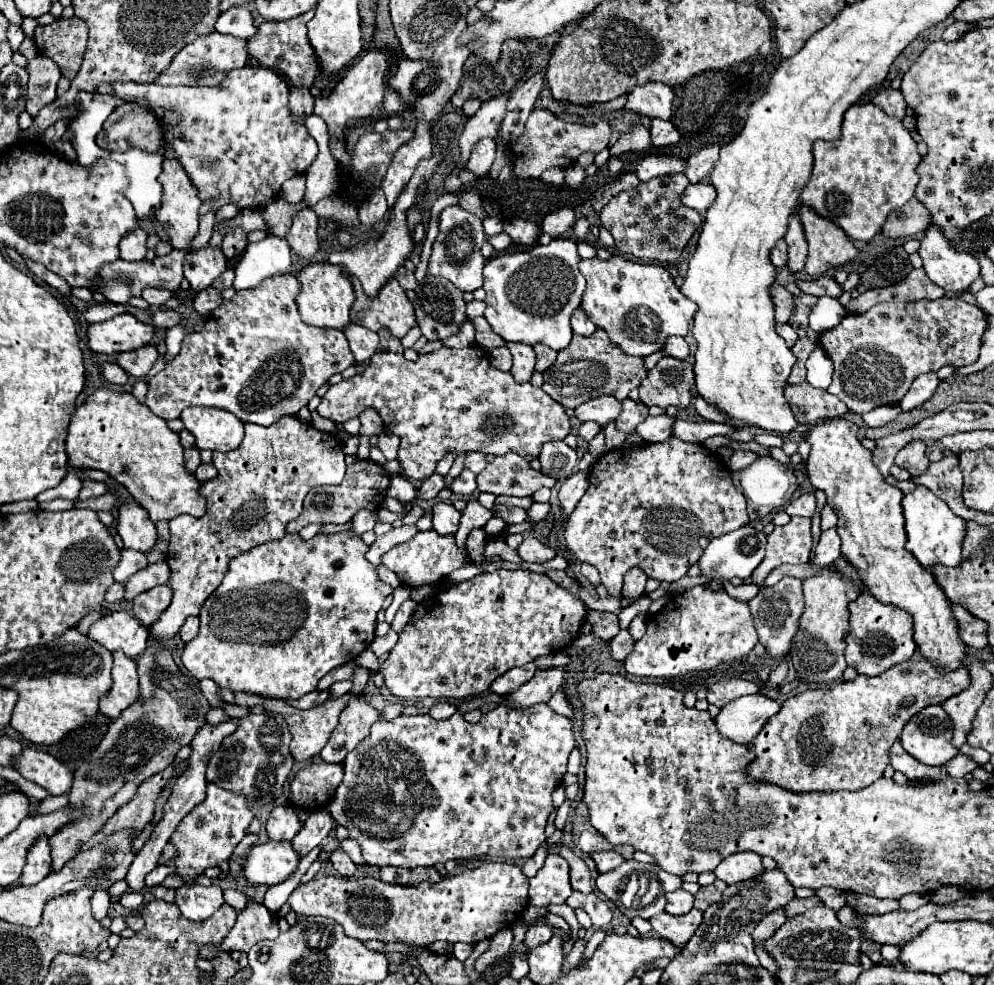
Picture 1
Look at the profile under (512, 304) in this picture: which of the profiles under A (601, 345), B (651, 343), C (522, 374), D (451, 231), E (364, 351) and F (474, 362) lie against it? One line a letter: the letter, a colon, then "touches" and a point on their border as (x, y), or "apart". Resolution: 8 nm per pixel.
A: touches (567, 345)
B: touches (584, 279)
C: touches (521, 343)
D: touches (482, 274)
E: apart
F: apart

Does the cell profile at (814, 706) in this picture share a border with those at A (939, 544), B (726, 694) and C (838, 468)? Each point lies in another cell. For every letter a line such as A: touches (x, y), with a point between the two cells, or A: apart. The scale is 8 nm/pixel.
A: apart
B: apart
C: touches (939, 669)

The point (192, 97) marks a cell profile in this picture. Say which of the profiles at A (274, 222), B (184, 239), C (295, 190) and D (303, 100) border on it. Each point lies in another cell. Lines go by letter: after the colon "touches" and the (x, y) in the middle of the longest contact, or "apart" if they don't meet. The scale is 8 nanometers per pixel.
A: touches (270, 201)
B: touches (189, 178)
C: touches (286, 180)
D: touches (290, 108)

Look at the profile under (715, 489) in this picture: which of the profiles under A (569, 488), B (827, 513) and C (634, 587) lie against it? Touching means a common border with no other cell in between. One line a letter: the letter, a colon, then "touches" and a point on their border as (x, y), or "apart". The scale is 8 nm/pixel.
A: touches (581, 497)
B: apart
C: touches (627, 571)

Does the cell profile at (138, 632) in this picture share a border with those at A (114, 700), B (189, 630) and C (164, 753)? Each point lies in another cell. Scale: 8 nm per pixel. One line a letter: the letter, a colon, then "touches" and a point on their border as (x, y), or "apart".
A: touches (128, 656)
B: apart
C: touches (144, 648)

